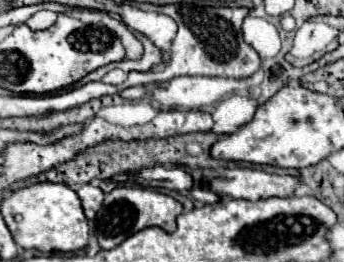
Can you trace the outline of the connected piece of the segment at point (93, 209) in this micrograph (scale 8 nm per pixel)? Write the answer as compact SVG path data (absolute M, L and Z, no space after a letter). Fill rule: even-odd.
M85 183L85 185L79 187L77 195L79 195L81 203L83 203L83 209L85 209L87 219L95 219L99 207L103 205L103 191L101 191L97 185Z

